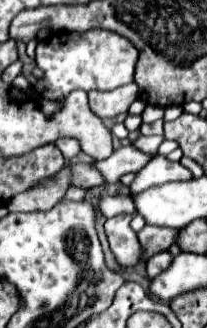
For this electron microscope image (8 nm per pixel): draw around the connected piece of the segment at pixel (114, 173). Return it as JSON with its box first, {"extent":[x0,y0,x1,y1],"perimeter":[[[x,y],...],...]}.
{"extent":[93,145,151,183],"perimeter":[[[125,145],[117,149],[109,159],[95,161],[93,167],[103,175],[105,183],[117,183],[121,175],[125,173],[137,173],[137,169],[145,167],[145,161],[149,161],[151,155],[135,149],[133,145]]]}

